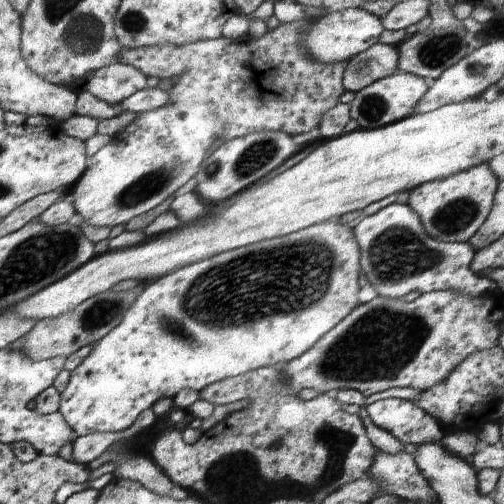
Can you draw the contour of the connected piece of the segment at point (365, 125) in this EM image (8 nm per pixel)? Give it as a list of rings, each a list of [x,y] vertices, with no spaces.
[[[398,71],[357,92],[354,100],[349,103],[350,119],[358,122],[359,129],[376,129],[389,126],[413,115],[418,103],[422,100],[422,96],[428,91],[429,87],[424,78]]]

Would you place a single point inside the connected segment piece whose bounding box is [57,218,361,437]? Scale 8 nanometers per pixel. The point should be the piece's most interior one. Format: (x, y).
(265, 304)

